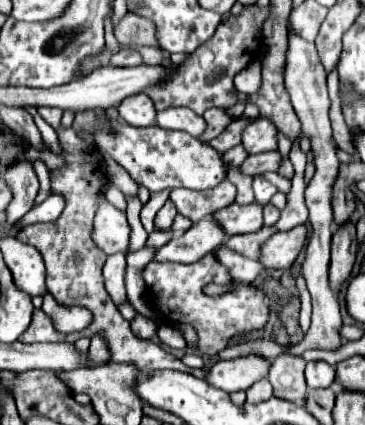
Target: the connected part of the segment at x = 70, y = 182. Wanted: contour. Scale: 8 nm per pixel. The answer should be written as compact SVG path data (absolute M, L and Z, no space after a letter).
M40 106L38 114L50 126L56 128L60 146L66 152L64 156L66 156L68 166L62 168L62 170L52 170L50 172L52 192L64 194L66 208L64 208L64 212L60 214L60 218L56 222L24 226L16 236L24 244L30 244L30 246L40 250L40 254L44 258L44 264L46 264L46 288L56 298L56 302L64 304L64 306L86 306L94 314L94 322L82 332L60 334L50 324L50 317L42 309L35 309L28 330L22 334L22 338L18 338L18 342L76 342L80 336L92 338L92 336L100 334L108 344L112 362L116 358L118 362L134 362L138 368L142 368L146 372L162 369L179 370L188 372L197 378L205 379L206 372L203 369L188 368L181 359L174 358L172 354L164 352L158 344L142 342L142 340L134 338L134 334L130 332L130 324L122 318L122 314L118 312L116 304L108 296L108 292L104 288L104 282L102 282L102 266L106 262L106 256L98 246L94 246L94 240L90 238L90 230L94 228L96 196L98 196L98 192L100 192L100 188L102 188L102 184L106 180L102 164L100 164L100 158L98 158L98 154L94 150L86 150L86 146L76 136L72 126L68 126L68 128L62 126L62 122L60 122L62 110Z

